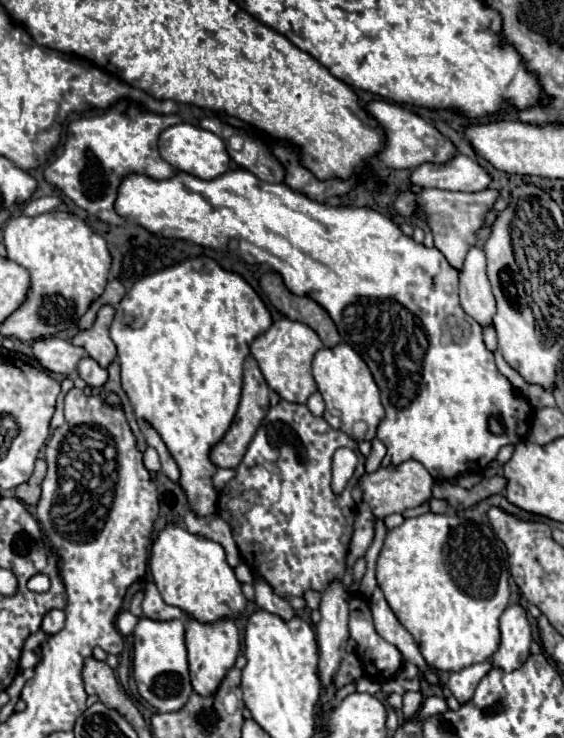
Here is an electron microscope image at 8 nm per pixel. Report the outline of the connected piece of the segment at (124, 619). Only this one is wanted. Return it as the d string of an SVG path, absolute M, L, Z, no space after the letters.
M123 611L123 613L119 613L119 617L117 617L117 629L119 629L121 635L129 635L129 633L133 631L135 623L137 623L137 617L131 615L129 611Z

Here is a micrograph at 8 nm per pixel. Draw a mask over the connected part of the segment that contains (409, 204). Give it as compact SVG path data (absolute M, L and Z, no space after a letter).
M421 189L419 193L403 191L397 195L395 211L403 217L413 217L417 213L423 213L427 225L435 235L435 247L445 255L445 259L455 269L461 269L465 251L469 251L469 247L477 243L477 229L481 227L485 213L491 209L497 197L499 193L493 189L485 189L479 193L453 193L441 189Z

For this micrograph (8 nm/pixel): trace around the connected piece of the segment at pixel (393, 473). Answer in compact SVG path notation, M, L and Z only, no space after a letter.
M405 461L397 467L379 467L375 473L365 473L359 479L359 489L363 491L363 501L371 507L375 517L387 517L393 513L403 513L405 509L417 507L423 501L431 499L433 477L417 461Z

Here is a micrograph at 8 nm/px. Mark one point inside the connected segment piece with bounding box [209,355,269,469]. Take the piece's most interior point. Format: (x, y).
(228, 453)

